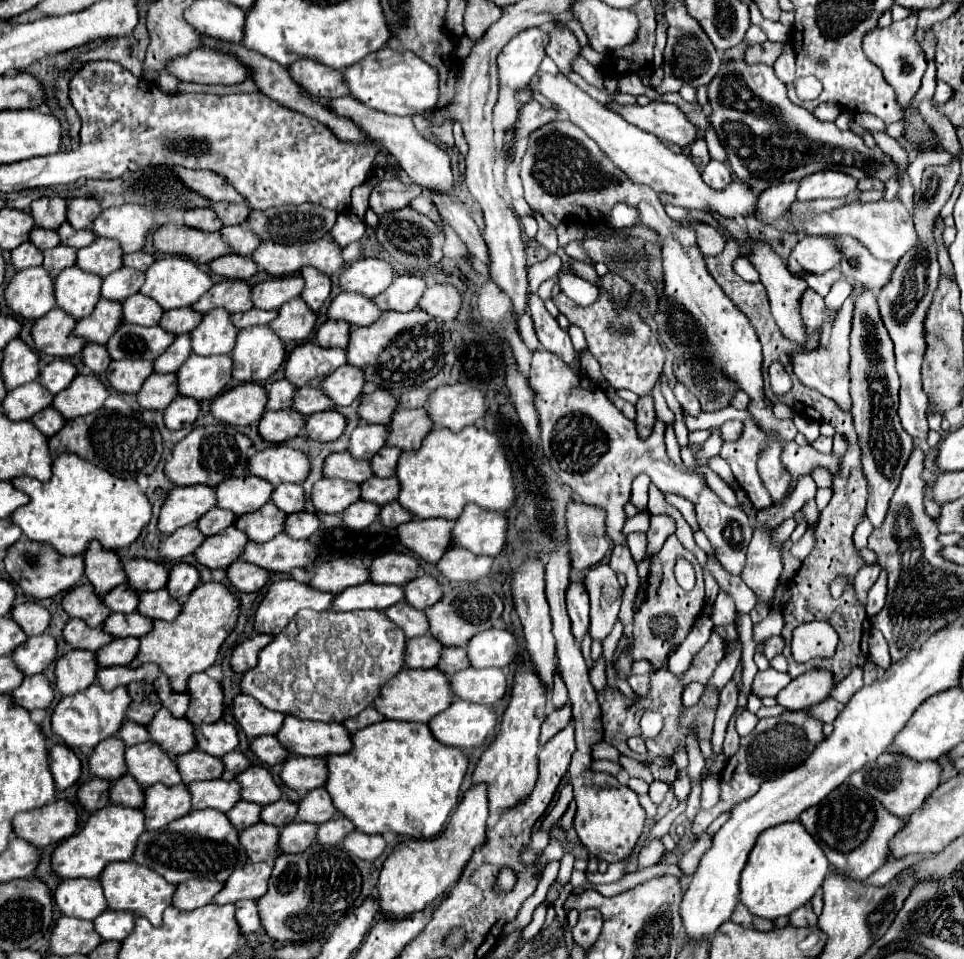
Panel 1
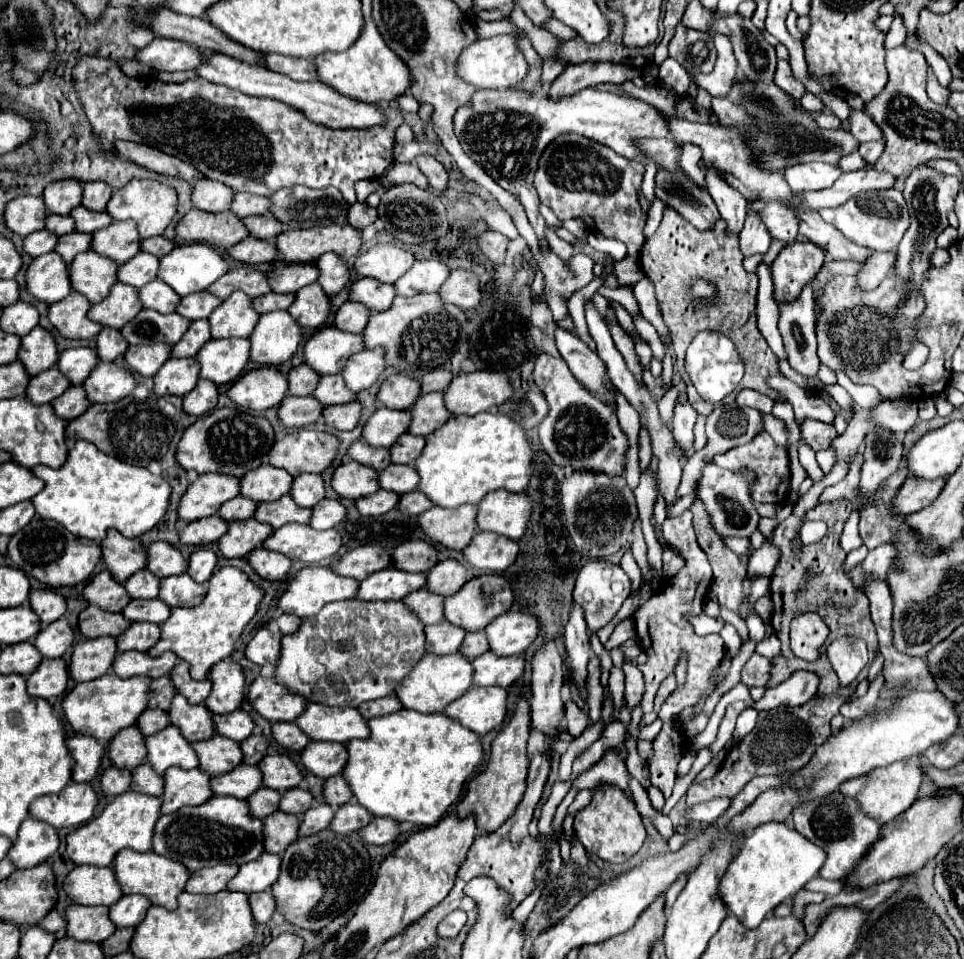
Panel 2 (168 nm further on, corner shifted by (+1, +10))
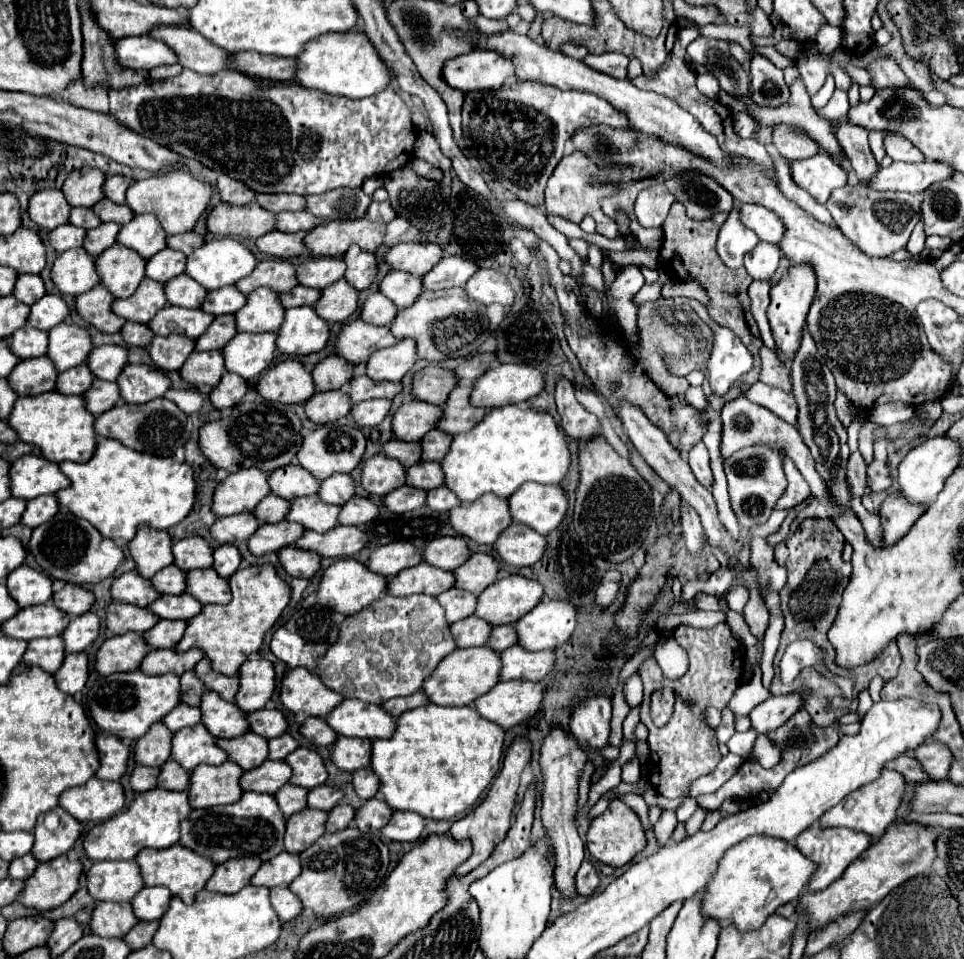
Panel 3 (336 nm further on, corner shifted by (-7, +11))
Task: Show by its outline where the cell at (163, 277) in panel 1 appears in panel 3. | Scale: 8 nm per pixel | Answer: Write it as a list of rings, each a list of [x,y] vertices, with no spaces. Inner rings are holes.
[[[221,237],[221,239],[211,239],[203,247],[195,249],[187,257],[185,273],[189,277],[193,277],[197,283],[201,283],[205,289],[213,291],[213,289],[219,289],[219,287],[225,287],[225,285],[233,285],[239,279],[247,277],[249,273],[253,273],[257,263],[259,263],[257,257],[243,243],[239,243],[239,241],[231,239],[231,237]]]

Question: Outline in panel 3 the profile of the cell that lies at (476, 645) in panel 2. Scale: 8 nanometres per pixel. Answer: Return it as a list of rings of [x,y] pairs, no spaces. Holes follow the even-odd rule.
[[[499,625],[493,629],[491,633],[491,639],[489,639],[489,645],[495,649],[495,651],[503,651],[511,645],[517,643],[517,631],[513,629],[513,625]]]

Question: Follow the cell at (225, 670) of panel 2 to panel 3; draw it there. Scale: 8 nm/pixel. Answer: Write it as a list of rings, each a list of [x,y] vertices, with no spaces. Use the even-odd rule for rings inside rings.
[[[249,659],[247,665],[239,669],[239,677],[241,689],[235,697],[235,703],[247,713],[263,709],[277,689],[273,663],[267,659]]]

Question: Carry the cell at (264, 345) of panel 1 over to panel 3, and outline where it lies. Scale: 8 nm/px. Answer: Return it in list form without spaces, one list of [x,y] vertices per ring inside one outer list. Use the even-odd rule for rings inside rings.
[[[313,307],[287,309],[285,321],[277,333],[277,349],[285,355],[309,355],[321,351],[329,337],[329,323]]]

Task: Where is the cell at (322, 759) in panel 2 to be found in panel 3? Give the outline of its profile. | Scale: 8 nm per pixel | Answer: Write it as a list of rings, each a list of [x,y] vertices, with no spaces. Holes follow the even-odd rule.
[[[339,737],[335,741],[335,749],[331,753],[331,761],[341,767],[369,767],[371,765],[371,739],[353,739],[353,737]]]

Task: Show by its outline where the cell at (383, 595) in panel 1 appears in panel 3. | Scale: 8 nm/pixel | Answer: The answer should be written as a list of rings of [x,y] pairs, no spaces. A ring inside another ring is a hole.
[[[427,561],[401,571],[399,575],[389,579],[389,593],[391,595],[415,595],[425,593],[437,597],[437,591],[447,591],[455,583],[455,575],[445,569],[437,569]]]

